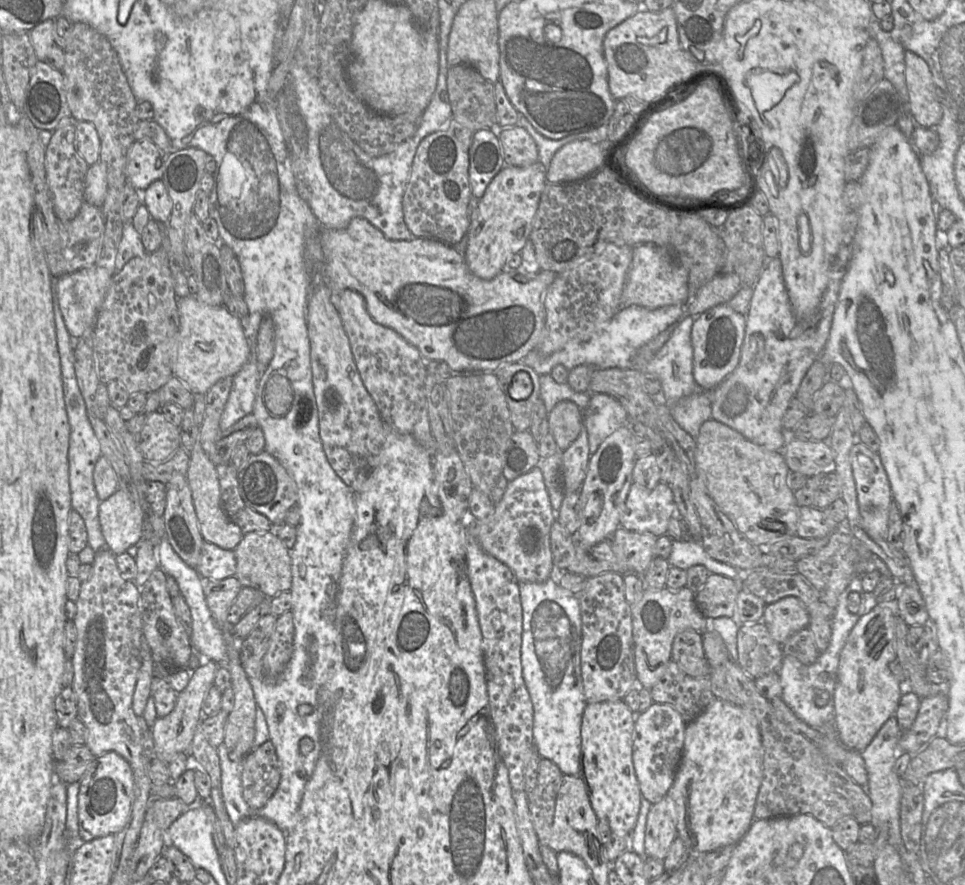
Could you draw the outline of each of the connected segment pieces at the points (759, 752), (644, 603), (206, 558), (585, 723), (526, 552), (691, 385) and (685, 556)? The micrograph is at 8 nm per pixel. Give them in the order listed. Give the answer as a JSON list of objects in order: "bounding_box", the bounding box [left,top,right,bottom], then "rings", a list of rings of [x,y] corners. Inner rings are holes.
[{"bounding_box":[666,701,763,854],"rings":[[[714,701],[685,728],[682,757],[666,796],[677,835],[691,854],[736,845],[754,820],[763,777],[763,746],[755,715],[730,702]]]},{"bounding_box":[631,586,710,689],"rings":[[[687,586],[677,591],[666,587],[658,591],[644,590],[638,601],[631,605],[631,612],[637,684],[647,689],[651,689],[665,672],[672,659],[672,644],[678,633],[694,630],[704,634],[710,628],[709,620],[696,605],[695,594]]]},{"bounding_box":[196,540,235,580],"rings":[[[204,540],[196,571],[203,580],[223,580],[235,576],[234,550],[225,550]]]},{"bounding_box":[579,700,641,836],"rings":[[[624,700],[587,703],[581,723],[579,777],[586,786],[598,820],[605,820],[611,832],[628,836],[635,827],[641,792],[633,766],[635,716]]]},{"bounding_box":[471,466,557,583],"rings":[[[536,466],[508,481],[493,514],[481,521],[473,519],[471,526],[482,549],[508,566],[519,583],[542,583],[549,579],[554,568],[550,530],[555,521],[557,513],[552,509],[542,472]]]},{"bounding_box":[645,314,700,406],"rings":[[[685,314],[677,322],[669,339],[645,368],[646,372],[656,375],[660,379],[662,385],[661,398],[668,406],[672,406],[680,399],[693,394],[696,390],[700,390],[693,377],[693,347],[691,341],[693,322],[694,317]]]},{"bounding_box":[668,540,743,581],"rings":[[[700,540],[672,541],[668,563],[686,571],[694,565],[703,565],[710,574],[722,575],[736,581],[740,581],[743,576],[737,568],[712,559]]]}]

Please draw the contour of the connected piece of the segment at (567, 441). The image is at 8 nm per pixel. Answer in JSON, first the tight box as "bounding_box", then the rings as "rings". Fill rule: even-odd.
{"bounding_box":[548,400,583,452],"rings":[[[570,400],[558,402],[548,413],[549,431],[561,452],[565,451],[575,441],[583,425],[582,410]]]}

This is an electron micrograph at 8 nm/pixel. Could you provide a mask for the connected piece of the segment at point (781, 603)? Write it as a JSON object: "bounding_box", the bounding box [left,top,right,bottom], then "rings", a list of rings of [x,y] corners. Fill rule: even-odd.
{"bounding_box":[762,597,810,645],"rings":[[[784,597],[765,607],[762,622],[780,645],[793,633],[809,626],[810,615],[798,598]]]}

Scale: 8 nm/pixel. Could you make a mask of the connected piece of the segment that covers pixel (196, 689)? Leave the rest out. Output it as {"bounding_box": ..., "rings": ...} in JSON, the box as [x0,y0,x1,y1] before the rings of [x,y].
{"bounding_box":[152,660,219,763],"rings":[[[204,660],[197,669],[191,671],[189,683],[182,692],[178,693],[177,703],[173,711],[165,717],[157,716],[152,727],[152,734],[157,754],[166,763],[170,763],[178,753],[190,751],[195,731],[203,718],[201,711],[203,700],[214,684],[218,668],[219,664]]]}

